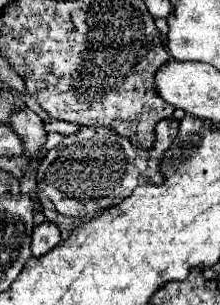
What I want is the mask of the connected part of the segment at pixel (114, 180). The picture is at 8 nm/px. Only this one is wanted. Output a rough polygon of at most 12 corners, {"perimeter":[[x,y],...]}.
{"perimeter":[[176,119],[150,151],[80,127],[38,165],[38,201],[62,241],[158,169]]}

